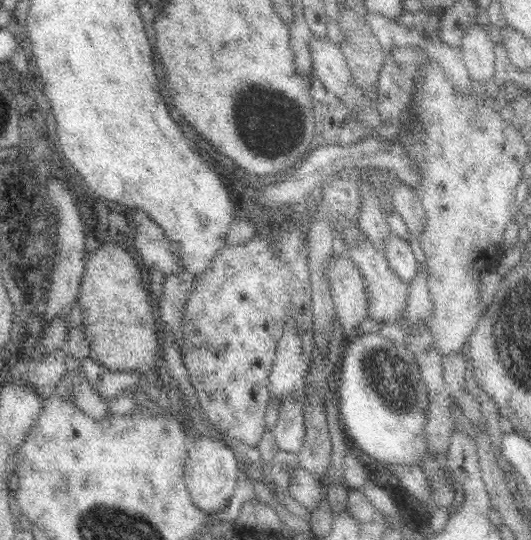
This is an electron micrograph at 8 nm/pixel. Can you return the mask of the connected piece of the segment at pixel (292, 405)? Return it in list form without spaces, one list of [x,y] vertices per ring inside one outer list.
[[[285,398],[278,409],[278,420],[272,429],[279,451],[298,454],[306,434],[306,418],[297,398]]]

